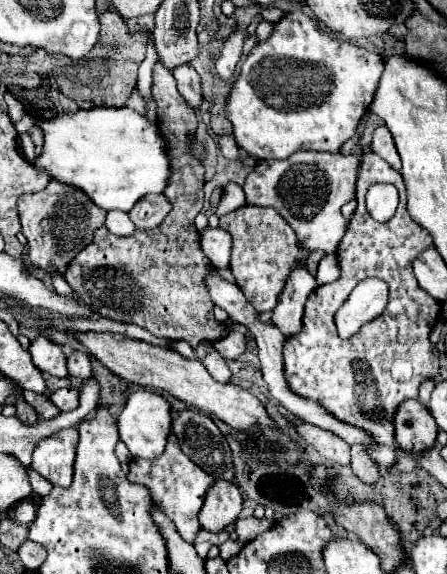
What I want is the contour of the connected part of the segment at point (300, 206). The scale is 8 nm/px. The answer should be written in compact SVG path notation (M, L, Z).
M296 152L286 160L262 160L246 178L244 194L252 206L270 206L278 210L298 236L298 246L306 252L336 254L346 234L348 220L340 208L354 200L360 158L328 152Z

